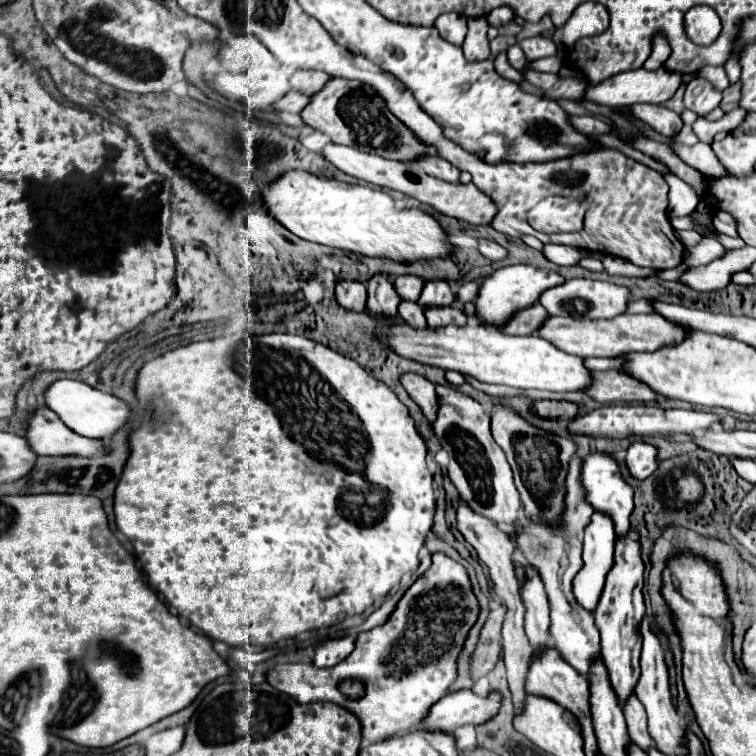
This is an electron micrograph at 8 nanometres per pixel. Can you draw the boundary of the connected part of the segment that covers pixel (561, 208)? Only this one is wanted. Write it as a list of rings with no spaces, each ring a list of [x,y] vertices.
[[[546,197],[530,213],[528,223],[542,233],[580,231],[584,205],[566,197]]]

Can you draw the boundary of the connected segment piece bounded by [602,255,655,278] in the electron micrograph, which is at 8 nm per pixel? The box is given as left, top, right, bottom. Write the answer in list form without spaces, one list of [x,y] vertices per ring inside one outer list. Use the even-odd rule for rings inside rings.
[[[606,255],[602,263],[604,270],[610,275],[644,278],[655,274],[655,269],[639,267],[629,261],[611,255]]]

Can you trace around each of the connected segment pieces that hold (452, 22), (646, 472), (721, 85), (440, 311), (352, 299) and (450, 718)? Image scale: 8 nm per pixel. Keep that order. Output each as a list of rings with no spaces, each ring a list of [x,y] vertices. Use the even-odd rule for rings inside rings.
[[[442,13],[434,25],[446,41],[462,45],[464,37],[466,37],[466,17],[458,15],[458,13]]]
[[[632,443],[626,451],[626,467],[634,479],[646,479],[658,467],[656,449],[648,443]]]
[[[704,67],[704,69],[698,71],[698,75],[708,79],[718,91],[724,91],[724,89],[730,87],[730,79],[728,79],[724,67]]]
[[[450,305],[450,307],[430,307],[430,309],[424,311],[424,315],[428,319],[428,327],[448,327],[448,325],[462,327],[468,321],[464,311],[458,309],[456,305]]]
[[[340,281],[336,285],[336,301],[346,311],[364,311],[366,309],[366,287],[358,281]]]
[[[470,689],[452,691],[442,701],[436,701],[428,715],[422,719],[420,727],[428,731],[454,733],[462,725],[480,725],[492,715],[496,715],[500,699],[496,693],[488,697],[478,697]]]

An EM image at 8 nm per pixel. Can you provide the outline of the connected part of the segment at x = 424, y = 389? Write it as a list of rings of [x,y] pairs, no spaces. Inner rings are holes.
[[[406,373],[406,375],[402,375],[400,381],[402,381],[406,393],[422,409],[426,419],[430,423],[434,423],[434,419],[438,415],[438,395],[434,391],[434,385],[428,379],[424,379],[424,377],[416,375],[416,373]]]

